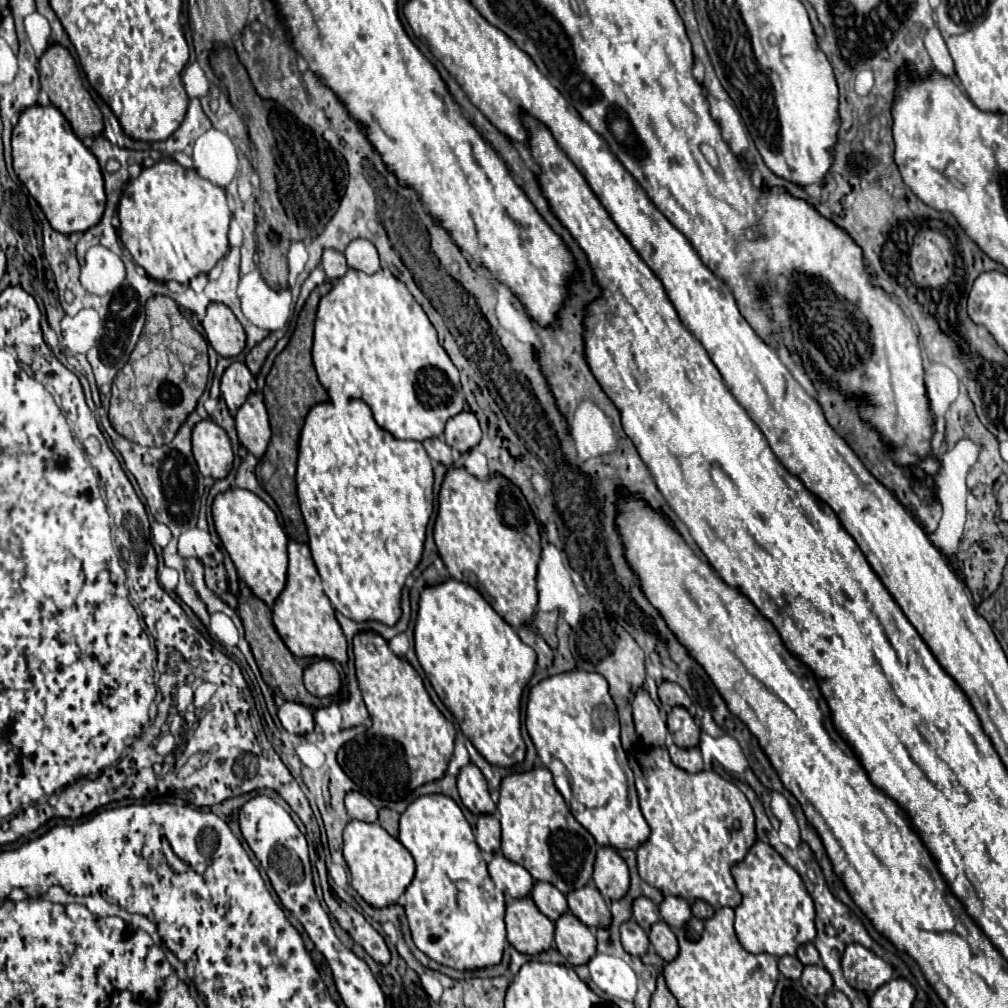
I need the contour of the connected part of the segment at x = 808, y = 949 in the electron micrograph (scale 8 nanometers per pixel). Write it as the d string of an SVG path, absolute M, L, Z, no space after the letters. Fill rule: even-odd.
M812 942L802 944L802 946L796 950L796 956L800 958L800 962L802 962L802 964L820 964L818 950L814 948L814 944L812 944Z

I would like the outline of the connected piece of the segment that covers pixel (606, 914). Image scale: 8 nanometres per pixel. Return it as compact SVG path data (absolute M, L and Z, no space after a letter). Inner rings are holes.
M586 884L586 888L568 892L566 898L570 912L586 926L606 928L610 924L610 910L598 888L594 888L594 884Z

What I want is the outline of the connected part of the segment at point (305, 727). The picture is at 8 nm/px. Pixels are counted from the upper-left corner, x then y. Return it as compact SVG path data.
M290 700L282 702L282 706L278 708L278 718L282 726L292 734L306 734L306 732L312 732L314 728L312 710L298 702L290 702Z

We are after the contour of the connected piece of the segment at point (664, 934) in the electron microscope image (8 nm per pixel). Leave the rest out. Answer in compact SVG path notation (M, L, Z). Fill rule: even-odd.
M658 920L650 928L648 938L650 938L650 944L654 946L656 954L662 956L662 960L670 962L670 960L676 958L676 954L678 954L678 942L676 942L676 936L674 936L674 932L670 930L670 926L666 922Z

